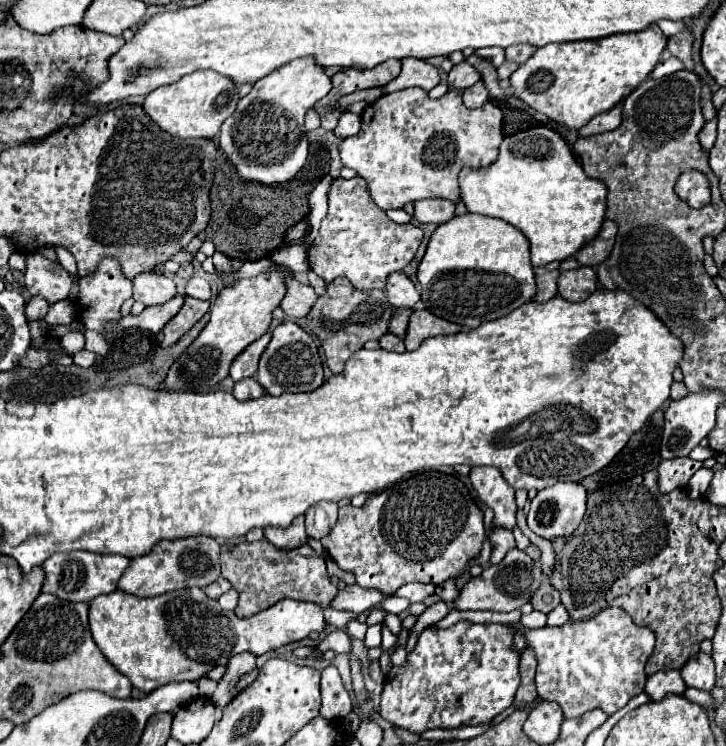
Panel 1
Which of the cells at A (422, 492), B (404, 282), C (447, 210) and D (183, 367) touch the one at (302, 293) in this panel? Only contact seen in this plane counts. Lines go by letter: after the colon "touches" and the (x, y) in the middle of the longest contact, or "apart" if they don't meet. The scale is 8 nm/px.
A: apart
B: apart
C: apart
D: touches (285, 288)

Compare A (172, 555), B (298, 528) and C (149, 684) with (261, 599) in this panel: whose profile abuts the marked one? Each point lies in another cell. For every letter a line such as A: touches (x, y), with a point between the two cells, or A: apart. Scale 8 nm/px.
A: touches (219, 558)
B: touches (283, 549)
C: touches (277, 603)

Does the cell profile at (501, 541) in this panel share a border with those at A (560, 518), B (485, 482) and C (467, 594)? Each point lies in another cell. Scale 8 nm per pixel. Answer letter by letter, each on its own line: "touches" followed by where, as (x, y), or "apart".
A: apart
B: touches (502, 528)
C: touches (503, 557)

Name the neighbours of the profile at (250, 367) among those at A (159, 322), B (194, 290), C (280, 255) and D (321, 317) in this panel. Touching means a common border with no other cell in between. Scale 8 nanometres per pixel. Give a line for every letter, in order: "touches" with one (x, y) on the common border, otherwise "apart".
A: apart
B: apart
C: apart
D: apart

